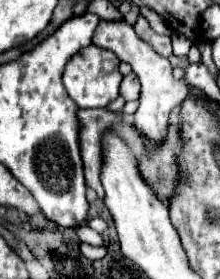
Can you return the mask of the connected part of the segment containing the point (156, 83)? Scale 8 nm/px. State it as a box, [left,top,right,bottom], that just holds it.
[92,20,188,144]

